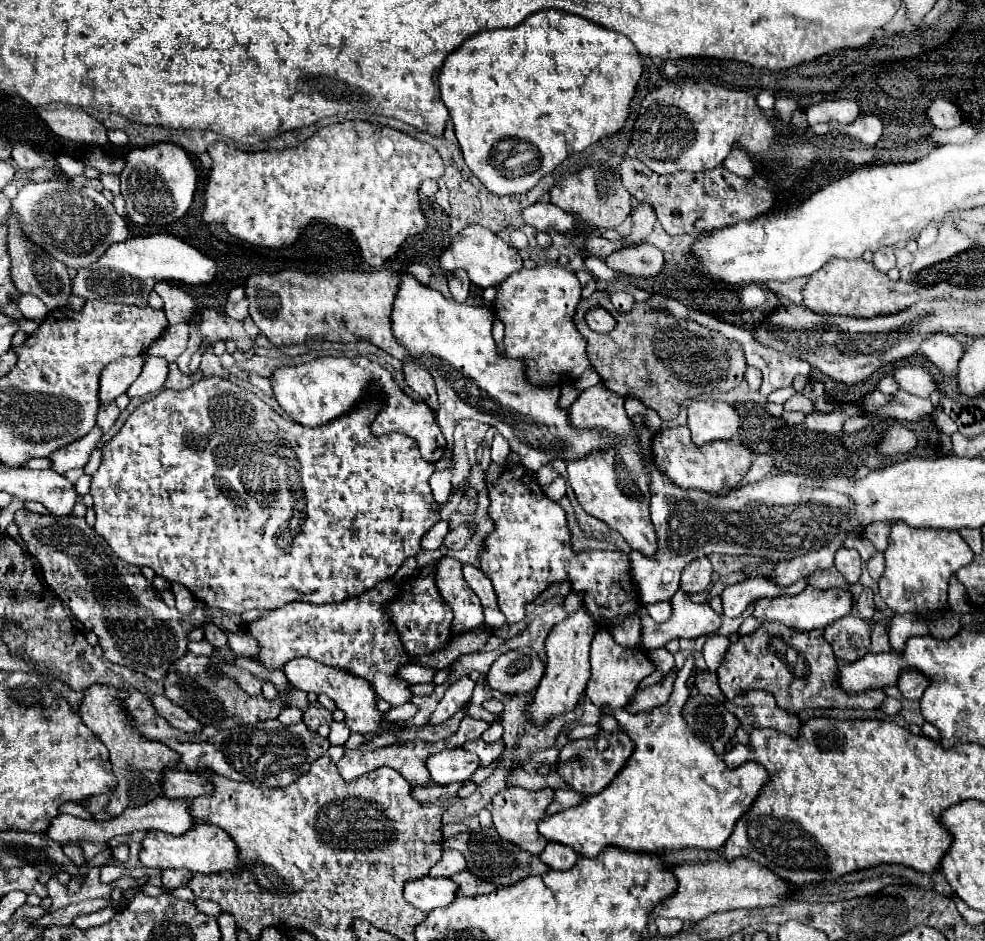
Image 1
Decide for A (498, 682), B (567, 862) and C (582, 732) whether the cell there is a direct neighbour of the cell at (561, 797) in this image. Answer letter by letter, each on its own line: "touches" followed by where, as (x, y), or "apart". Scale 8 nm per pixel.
A: apart
B: apart
C: apart

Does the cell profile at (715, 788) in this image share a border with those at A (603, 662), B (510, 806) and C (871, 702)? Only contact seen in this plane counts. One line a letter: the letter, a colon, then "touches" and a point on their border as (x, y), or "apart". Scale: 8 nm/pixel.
A: touches (612, 707)
B: touches (539, 832)
C: apart

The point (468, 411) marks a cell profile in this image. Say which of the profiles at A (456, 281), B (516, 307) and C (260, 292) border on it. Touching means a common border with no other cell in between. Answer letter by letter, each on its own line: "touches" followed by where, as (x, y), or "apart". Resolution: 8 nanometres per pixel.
A: touches (459, 302)
B: touches (526, 370)
C: touches (391, 320)

